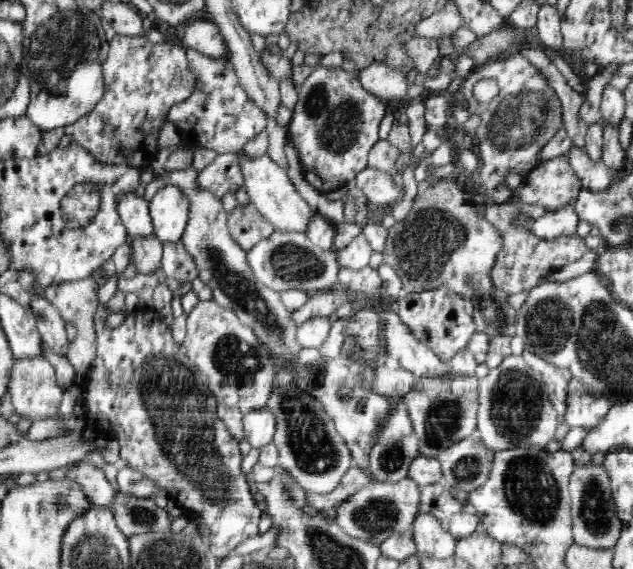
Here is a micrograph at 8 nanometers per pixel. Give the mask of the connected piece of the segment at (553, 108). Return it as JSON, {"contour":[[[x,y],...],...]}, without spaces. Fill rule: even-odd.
{"contour":[[[518,51],[512,52],[512,57],[504,61],[496,61],[484,65],[470,73],[463,81],[460,89],[461,98],[468,99],[470,117],[478,113],[482,117],[480,127],[476,129],[478,149],[482,155],[480,168],[480,185],[484,193],[492,199],[492,203],[505,203],[514,198],[514,191],[504,183],[504,175],[512,167],[520,167],[524,171],[532,169],[536,161],[538,149],[550,141],[563,127],[562,105],[560,97],[540,70],[533,67],[528,59]],[[482,79],[495,79],[500,86],[500,93],[490,103],[479,103],[473,95],[473,87]]]}

